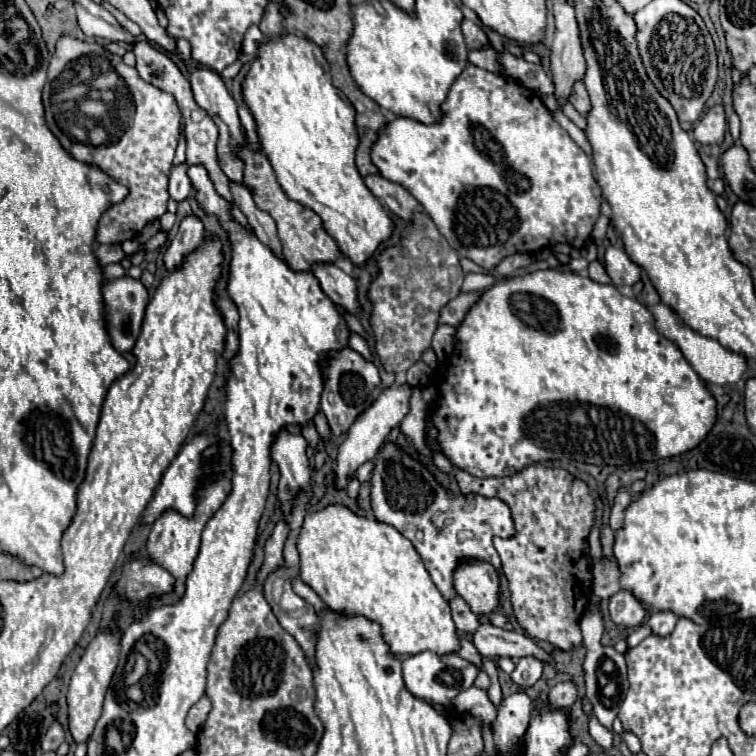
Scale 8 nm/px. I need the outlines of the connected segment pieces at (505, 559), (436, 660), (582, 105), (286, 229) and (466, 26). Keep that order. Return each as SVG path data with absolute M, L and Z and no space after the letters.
M533 464L515 476L505 478L473 478L471 474L461 472L461 494L481 494L485 498L499 498L511 510L511 518L515 522L515 534L505 540L501 548L501 570L509 582L511 606L517 624L527 632L527 636L535 640L547 640L561 650L569 650L583 642L579 616L587 608L587 596L583 592L583 584L591 584L591 558L589 558L589 532L593 526L593 494L587 482L571 476L563 468L547 468L543 464Z
M421 652L415 656L407 656L403 660L403 680L405 680L407 690L417 698L425 698L427 702L435 702L435 698L457 696L459 692L473 686L477 674L479 674L479 666L467 662L459 654L439 656L435 652Z
M575 82L573 90L571 90L571 96L569 96L569 102L575 106L575 110L579 114L587 114L589 112L589 96L585 94L585 86L581 82Z
M243 142L243 146L237 148L235 154L243 160L243 166L245 166L243 182L249 188L257 208L263 210L263 212L269 212L271 218L277 222L277 232L279 232L279 240L283 244L285 262L293 270L311 270L313 262L333 262L335 258L339 258L339 254L341 254L339 246L335 244L335 240L323 228L321 218L313 210L293 202L285 196L285 192L277 184L277 178L273 174L273 168L271 168L267 156L263 152L251 148L247 142Z
M463 20L463 36L467 42L469 50L477 50L477 48L485 48L489 46L489 38L483 32L483 28L471 20Z

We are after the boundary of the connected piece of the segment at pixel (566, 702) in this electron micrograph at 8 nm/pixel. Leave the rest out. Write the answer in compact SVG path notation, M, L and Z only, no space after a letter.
M573 680L559 682L549 690L549 704L553 708L569 708L575 700L577 700L577 686Z

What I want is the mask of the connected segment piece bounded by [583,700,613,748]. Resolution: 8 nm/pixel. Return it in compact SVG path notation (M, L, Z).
M589 700L583 702L583 708L585 708L585 712L589 714L589 732L591 732L591 736L597 740L599 746L611 748L611 746L613 746L613 734L611 734L611 730L607 730L605 726L601 726L601 724L597 722L597 718L593 718L593 714L591 714L591 710L589 710Z

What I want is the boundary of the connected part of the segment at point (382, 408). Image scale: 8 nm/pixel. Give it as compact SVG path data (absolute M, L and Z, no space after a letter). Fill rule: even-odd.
M399 386L399 388L385 388L377 400L357 416L357 420L351 424L343 444L339 446L339 456L337 456L337 486L345 488L349 484L349 478L353 472L357 472L357 466L361 466L367 460L373 460L377 450L381 448L385 436L391 432L393 426L397 426L405 414L409 412L409 396L411 396L411 386Z

